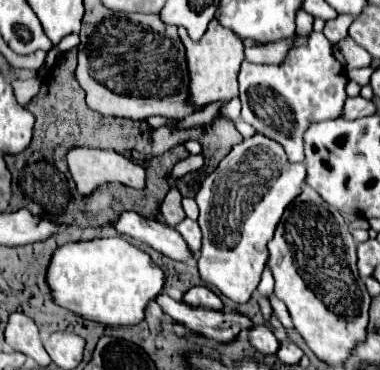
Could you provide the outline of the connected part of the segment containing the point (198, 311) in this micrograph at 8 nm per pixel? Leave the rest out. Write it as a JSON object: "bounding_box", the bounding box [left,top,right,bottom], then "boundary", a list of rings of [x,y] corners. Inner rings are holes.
{"bounding_box":[174,301,252,341],"boundary":[[[174,301],[174,321],[186,325],[188,329],[214,339],[214,341],[232,341],[240,329],[250,329],[252,323],[248,317],[240,315],[240,313],[232,313],[226,315],[224,311],[214,311],[214,309],[204,309],[204,307],[190,307],[184,301]],[[232,321],[234,325],[228,329],[222,329],[220,325]]]}

